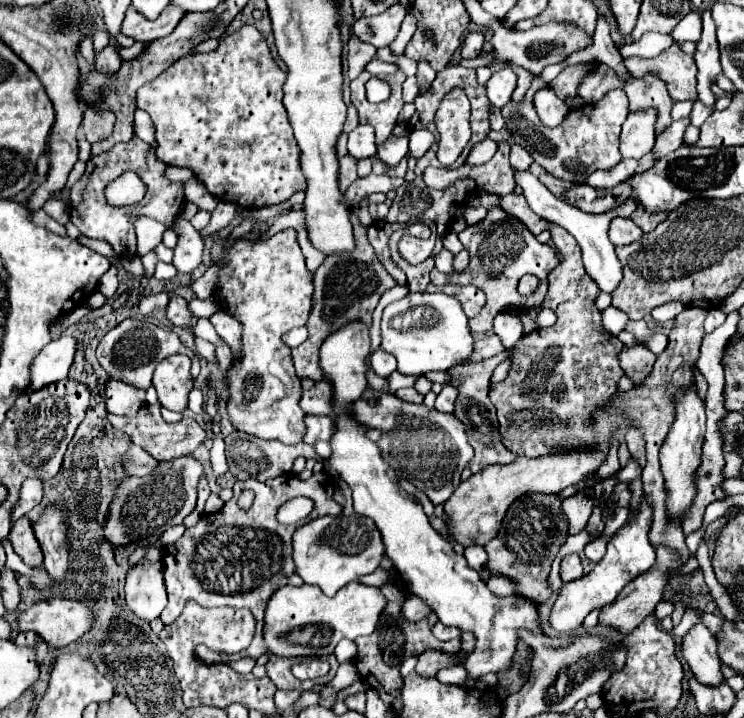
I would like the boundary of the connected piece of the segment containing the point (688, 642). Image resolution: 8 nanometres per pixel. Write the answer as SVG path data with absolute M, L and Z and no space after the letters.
M697 624L683 636L683 658L691 666L695 678L705 686L719 686L725 680L715 646L715 636L703 624Z

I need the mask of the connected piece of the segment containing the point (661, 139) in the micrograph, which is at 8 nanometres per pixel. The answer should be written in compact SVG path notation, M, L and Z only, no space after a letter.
M689 118L671 122L671 124L657 136L657 142L655 142L653 152L657 152L657 156L661 158L661 156L673 152L677 146L681 146L681 140L683 140L683 134L685 134L685 128L687 128L687 126L689 126Z

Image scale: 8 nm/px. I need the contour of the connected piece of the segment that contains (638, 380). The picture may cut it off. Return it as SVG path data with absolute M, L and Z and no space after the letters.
M637 344L633 348L623 348L619 354L621 368L627 378L631 378L633 386L641 386L649 372L653 370L653 364L657 360L657 354L649 352L649 348L643 348L643 344Z

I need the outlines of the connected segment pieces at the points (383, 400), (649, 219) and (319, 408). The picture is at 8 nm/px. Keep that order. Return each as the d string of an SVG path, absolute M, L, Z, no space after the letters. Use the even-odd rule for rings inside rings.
M371 388L353 404L353 416L369 428L385 432L379 440L379 448L383 452L383 460L395 468L399 478L421 488L435 506L449 500L461 482L463 468L473 458L473 448L467 442L465 424L461 424L461 420L453 414L441 414L435 408L431 410L425 404L403 402L393 394L377 392L375 396L375 390ZM391 430L395 430L395 434L387 434Z
M637 208L635 214L631 214L631 220L643 230L643 232L651 232L653 228L657 228L657 224L661 220L665 220L665 214L647 214L643 212L643 208Z
M303 380L303 394L301 394L301 410L305 414L319 414L319 416L333 416L331 408L331 384Z

